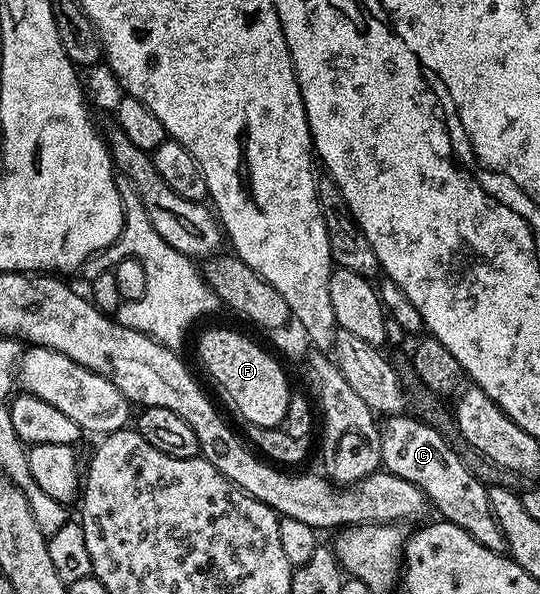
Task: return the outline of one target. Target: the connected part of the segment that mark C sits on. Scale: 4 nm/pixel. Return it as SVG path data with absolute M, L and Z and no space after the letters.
M387 415L382 418L379 427L379 439L381 441L381 465L386 472L397 475L401 479L409 479L409 483L416 485L427 496L430 508L434 512L436 509L442 520L453 523L461 527L461 531L473 535L473 539L477 539L481 547L489 547L489 551L494 553L503 553L506 550L505 535L497 521L491 517L487 495L488 486L477 480L467 470L465 463L461 463L459 456L451 450L447 440L436 429L411 415Z

